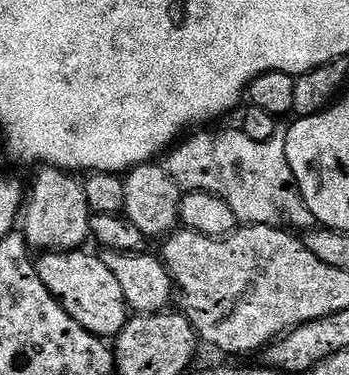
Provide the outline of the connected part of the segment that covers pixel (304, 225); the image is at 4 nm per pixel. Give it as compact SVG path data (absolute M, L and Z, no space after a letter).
M278 128L271 140L262 142L247 140L247 136L235 129L226 130L221 142L209 134L201 134L205 132L190 133L164 155L165 171L177 185L178 191L187 194L203 192L223 200L223 204L235 212L238 223L246 226L274 226L290 232L308 231L315 219L295 189L291 164L287 164L285 130Z

